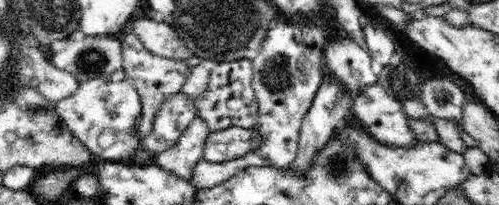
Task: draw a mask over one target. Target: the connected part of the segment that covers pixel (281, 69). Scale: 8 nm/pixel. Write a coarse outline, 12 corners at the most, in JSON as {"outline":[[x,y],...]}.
{"outline":[[279,17],[251,58],[257,150],[201,160],[207,189],[251,166],[287,170],[325,76],[321,19]]}

